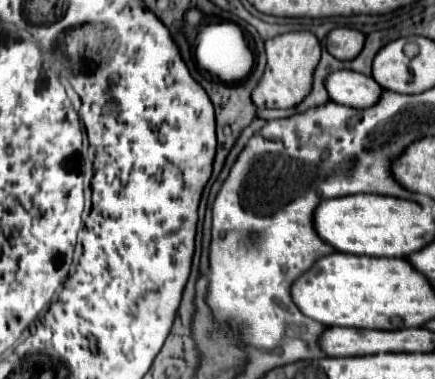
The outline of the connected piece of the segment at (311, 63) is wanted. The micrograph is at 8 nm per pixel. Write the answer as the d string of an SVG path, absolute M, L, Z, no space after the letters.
M311 31L281 33L265 41L265 55L267 55L267 65L255 89L251 91L251 101L261 109L295 107L307 95L307 89L311 89L311 69L315 69L321 57L319 39Z

